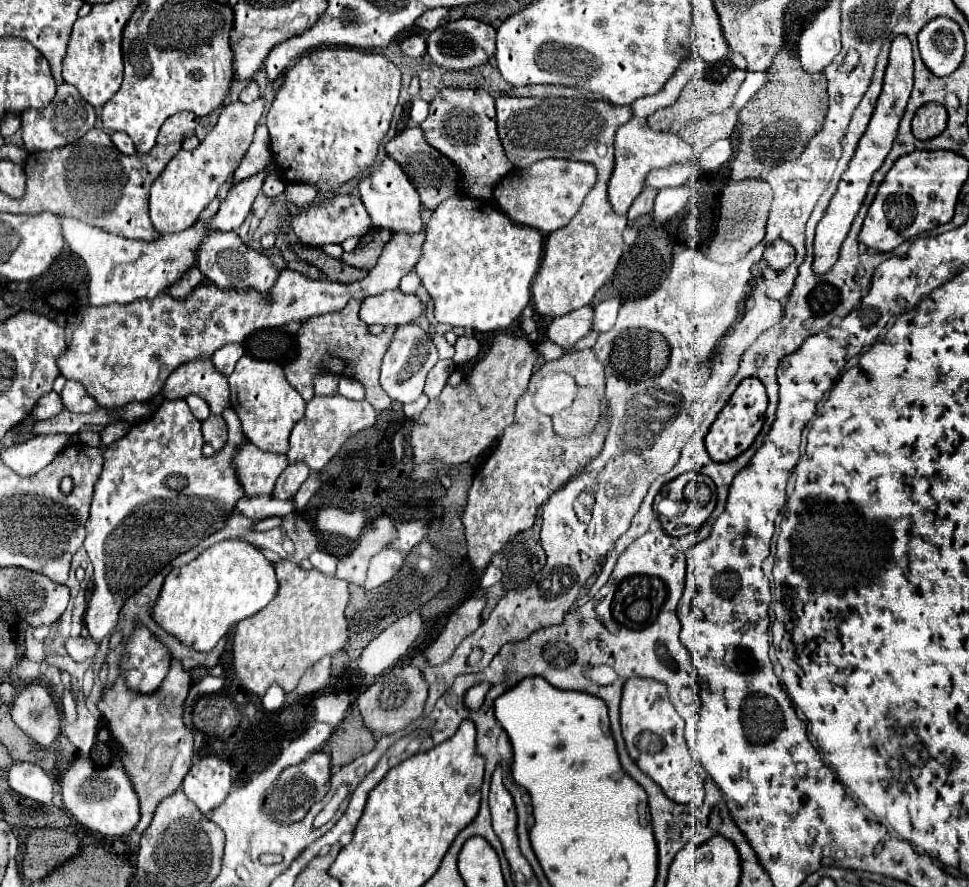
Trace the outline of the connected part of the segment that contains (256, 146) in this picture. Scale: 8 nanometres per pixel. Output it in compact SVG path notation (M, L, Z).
M259 125L255 131L255 139L251 143L251 147L245 153L245 159L241 159L241 165L237 167L235 175L233 175L233 183L251 177L259 171L263 171L267 167L267 163L271 161L271 147L269 147L269 133L265 125Z

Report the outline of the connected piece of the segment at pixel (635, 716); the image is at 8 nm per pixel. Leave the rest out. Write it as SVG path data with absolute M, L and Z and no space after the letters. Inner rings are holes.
M635 677L623 685L621 729L631 759L645 775L649 775L665 791L665 795L671 801L687 805L693 801L693 789L697 787L697 783L691 783L691 779L687 777L695 763L687 749L683 727L685 723L677 715L675 707L669 703L667 687L663 683ZM655 697L661 697L661 701L655 703Z

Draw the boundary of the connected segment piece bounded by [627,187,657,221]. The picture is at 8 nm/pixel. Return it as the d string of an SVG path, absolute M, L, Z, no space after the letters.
M643 189L641 193L639 193L639 197L633 201L633 205L631 205L631 209L629 209L629 221L633 221L633 219L637 219L637 217L641 217L641 215L645 215L645 213L651 213L651 209L653 209L653 199L655 199L655 195L657 195L657 189Z

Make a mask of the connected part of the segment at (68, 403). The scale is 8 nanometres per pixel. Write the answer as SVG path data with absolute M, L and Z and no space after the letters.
M69 379L65 383L65 389L61 391L61 399L67 411L73 411L73 413L91 413L99 409L97 403L93 403L93 397L89 397L85 387L81 387L81 383L77 383L75 379Z

